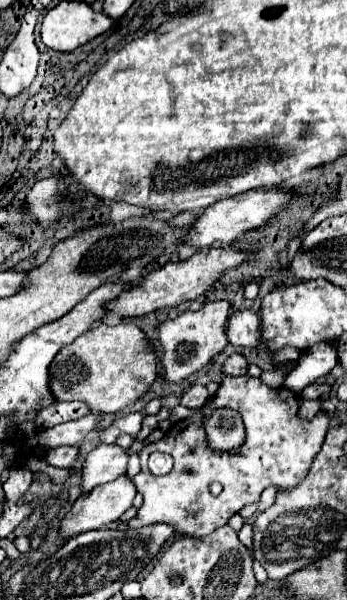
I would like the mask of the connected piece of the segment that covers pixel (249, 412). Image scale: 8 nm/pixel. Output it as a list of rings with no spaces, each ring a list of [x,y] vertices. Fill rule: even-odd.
[[[249,375],[225,377],[217,395],[203,407],[203,411],[187,417],[189,425],[177,423],[162,439],[141,449],[141,471],[133,477],[133,483],[143,495],[143,505],[137,509],[137,515],[127,521],[127,527],[137,529],[151,523],[169,523],[175,525],[181,535],[203,537],[217,527],[223,527],[229,517],[239,513],[245,505],[259,501],[265,487],[295,487],[307,475],[329,429],[329,419],[323,411],[319,411],[313,421],[305,421],[297,417],[297,409],[299,397],[285,387],[269,389],[259,378]],[[219,407],[235,409],[242,416],[247,439],[239,451],[215,451],[207,443],[203,419]],[[157,451],[169,453],[175,459],[173,471],[163,477],[155,477],[147,469],[147,457]],[[213,481],[223,485],[223,491],[217,497],[209,493]]]

